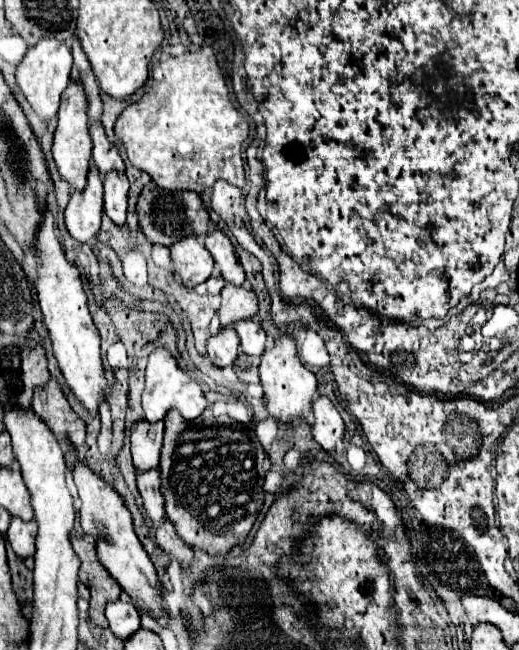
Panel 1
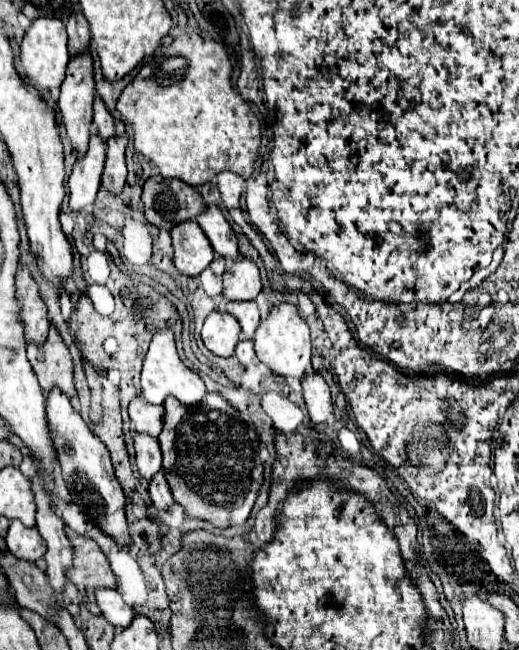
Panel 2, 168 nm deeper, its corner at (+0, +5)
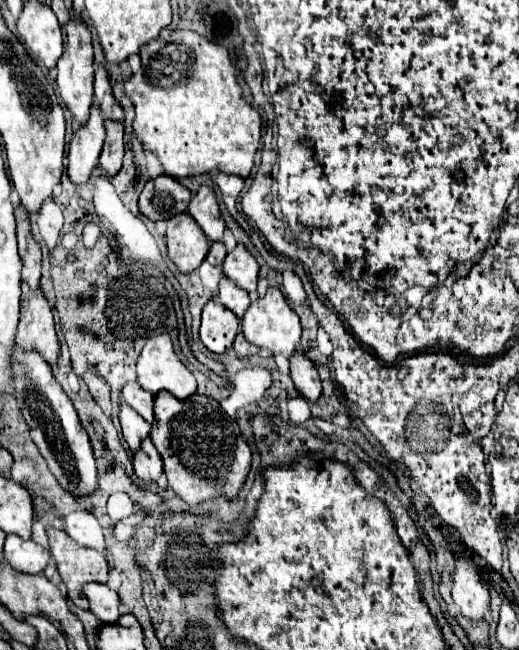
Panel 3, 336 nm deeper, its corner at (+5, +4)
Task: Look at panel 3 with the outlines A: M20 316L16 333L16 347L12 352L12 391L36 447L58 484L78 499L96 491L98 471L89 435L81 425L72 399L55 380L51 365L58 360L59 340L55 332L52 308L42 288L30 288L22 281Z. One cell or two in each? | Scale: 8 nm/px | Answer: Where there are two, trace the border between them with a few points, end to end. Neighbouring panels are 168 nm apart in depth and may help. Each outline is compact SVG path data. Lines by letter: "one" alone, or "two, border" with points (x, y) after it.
A: two, border (16, 345), (18, 344), (26, 350), (34, 350), (50, 365)

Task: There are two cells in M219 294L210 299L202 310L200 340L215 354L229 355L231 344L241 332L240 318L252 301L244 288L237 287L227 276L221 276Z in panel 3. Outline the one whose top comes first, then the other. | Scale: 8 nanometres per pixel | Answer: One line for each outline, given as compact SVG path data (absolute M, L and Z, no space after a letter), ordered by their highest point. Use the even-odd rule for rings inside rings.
M221 276L221 281L218 285L219 294L216 299L229 311L234 312L234 315L242 318L243 314L250 308L252 301L249 299L249 293L244 288L237 287L227 276Z
M210 299L202 310L200 340L215 354L229 355L231 344L241 332L240 319L217 299Z

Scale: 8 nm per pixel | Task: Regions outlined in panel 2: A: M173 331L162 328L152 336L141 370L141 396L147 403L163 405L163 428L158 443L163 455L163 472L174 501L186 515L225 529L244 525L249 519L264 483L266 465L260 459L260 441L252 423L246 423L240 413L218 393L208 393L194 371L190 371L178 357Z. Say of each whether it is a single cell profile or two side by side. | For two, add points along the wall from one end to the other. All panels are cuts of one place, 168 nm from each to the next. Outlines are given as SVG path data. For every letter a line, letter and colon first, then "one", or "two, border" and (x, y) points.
A: two, border (206, 395), (199, 402), (191, 406), (183, 404), (173, 396), (169, 396), (163, 404)

